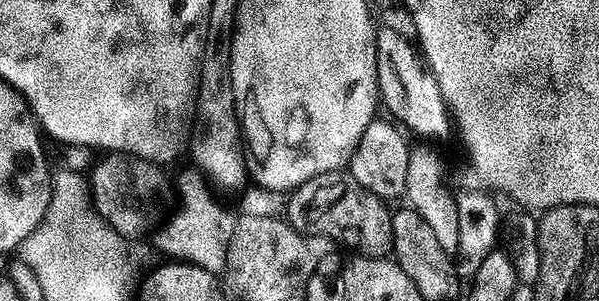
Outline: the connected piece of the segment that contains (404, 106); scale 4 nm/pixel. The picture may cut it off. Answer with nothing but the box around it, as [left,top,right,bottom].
[376,26,448,131]

